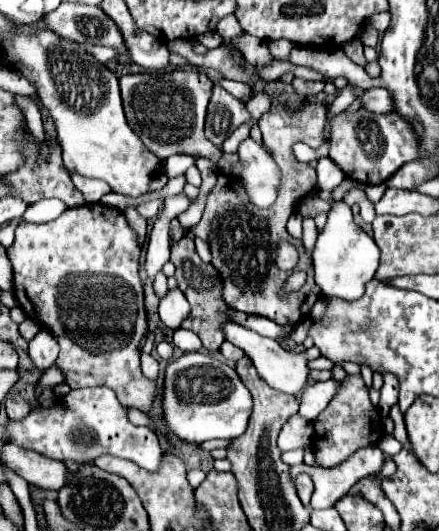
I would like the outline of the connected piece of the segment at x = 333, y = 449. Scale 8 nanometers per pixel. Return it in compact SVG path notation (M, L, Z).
M347 375L341 381L337 395L329 401L327 409L315 419L315 461L321 467L335 467L343 463L359 447L373 443L375 429L379 425L379 411L369 401L367 387L361 375Z

